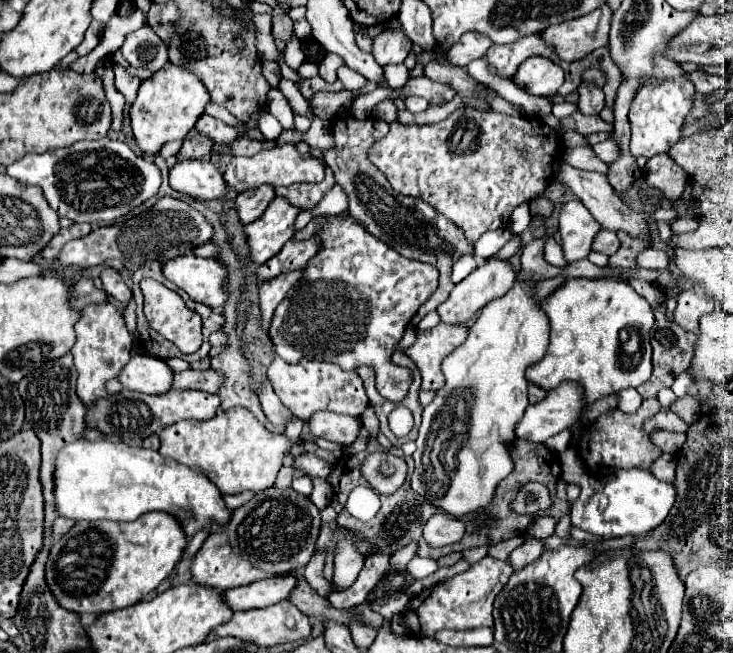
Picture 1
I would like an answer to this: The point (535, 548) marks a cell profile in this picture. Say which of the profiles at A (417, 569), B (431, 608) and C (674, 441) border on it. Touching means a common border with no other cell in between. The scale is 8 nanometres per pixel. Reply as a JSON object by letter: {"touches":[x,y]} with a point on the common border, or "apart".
{"A":"apart","B":{"touches":[511,564]},"C":"apart"}

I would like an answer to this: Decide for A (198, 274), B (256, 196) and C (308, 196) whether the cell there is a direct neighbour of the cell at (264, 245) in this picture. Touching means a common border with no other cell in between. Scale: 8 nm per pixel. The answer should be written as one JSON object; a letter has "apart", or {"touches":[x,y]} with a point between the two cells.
{"A":"apart","B":{"touches":[261,213]},"C":{"touches":[289,201]}}

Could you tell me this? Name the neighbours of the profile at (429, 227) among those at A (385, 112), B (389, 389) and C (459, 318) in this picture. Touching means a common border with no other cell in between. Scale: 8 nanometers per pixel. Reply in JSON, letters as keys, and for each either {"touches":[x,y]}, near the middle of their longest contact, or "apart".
{"A":{"touches":[380,119]},"B":{"touches":[403,256]},"C":{"touches":[447,297]}}

